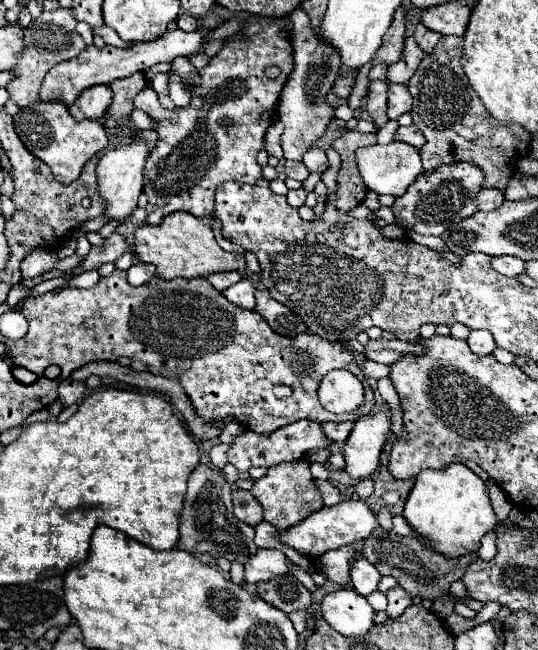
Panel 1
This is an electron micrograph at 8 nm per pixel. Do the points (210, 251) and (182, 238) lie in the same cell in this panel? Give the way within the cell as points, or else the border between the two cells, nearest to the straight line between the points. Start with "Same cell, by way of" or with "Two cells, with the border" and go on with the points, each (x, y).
Same cell, by way of (196, 245)

